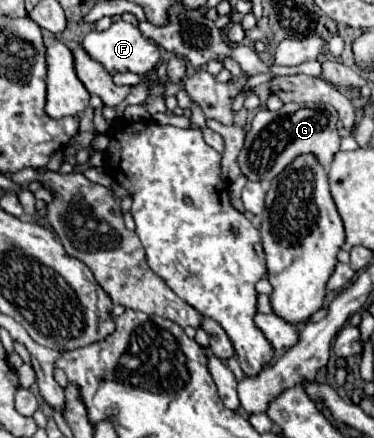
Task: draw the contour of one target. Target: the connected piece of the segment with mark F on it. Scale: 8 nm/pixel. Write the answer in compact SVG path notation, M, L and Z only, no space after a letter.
M123 19L113 23L107 31L91 31L91 33L87 33L81 45L87 51L87 55L91 59L95 59L97 63L101 63L111 75L131 71L131 73L137 73L137 75L143 77L147 71L155 69L159 65L159 59L161 59L159 47L149 43L141 35L141 31L137 27L133 27L131 23L125 23Z

